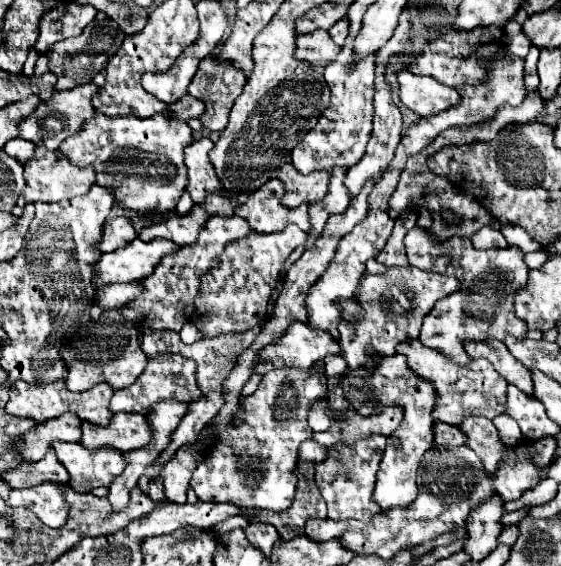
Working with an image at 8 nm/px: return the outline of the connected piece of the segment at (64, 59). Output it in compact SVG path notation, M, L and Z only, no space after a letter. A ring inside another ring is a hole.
M90 29L86 33L82 33L82 35L78 35L78 37L54 43L50 47L50 53L48 53L50 55L50 59L48 59L48 71L54 73L56 79L58 79L56 81L56 89L62 91L62 89L76 87L76 85L70 83L72 79L82 81L82 83L92 81L92 77L94 77L94 55L96 55L96 49L98 47L102 47L102 49L110 47L110 51L116 51L120 47L120 43L122 43L122 35L118 35L118 37L114 37L114 35L98 35L96 37L94 31L90 31Z

